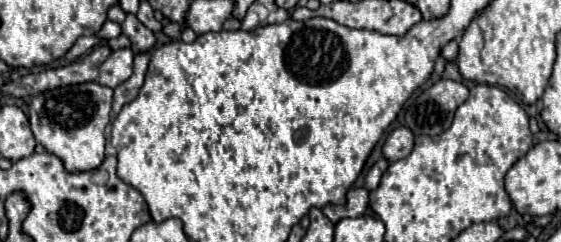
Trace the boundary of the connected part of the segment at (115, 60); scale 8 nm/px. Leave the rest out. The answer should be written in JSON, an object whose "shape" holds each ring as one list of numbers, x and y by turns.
{"shape":[[128,47,112,51,110,57,100,65,98,83,114,89,122,81,126,81,126,77,130,77,132,73,132,59,134,59,134,53]]}

